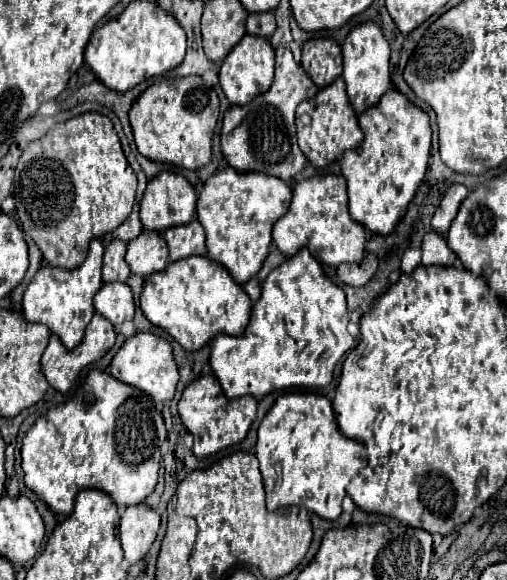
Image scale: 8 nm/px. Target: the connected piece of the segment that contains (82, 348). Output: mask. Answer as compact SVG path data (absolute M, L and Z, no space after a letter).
M96 314L96 316L92 318L92 322L90 322L88 328L86 328L86 334L84 334L82 344L76 346L74 350L66 350L64 344L60 342L60 338L52 334L52 336L50 336L50 344L48 344L48 348L46 348L44 356L42 356L42 372L44 372L44 376L46 376L46 380L48 380L48 384L50 384L52 388L56 388L58 392L68 392L68 388L70 388L72 382L76 380L78 372L80 372L84 366L100 360L100 358L114 346L114 342L116 342L114 326L112 326L106 318L102 318L100 314Z

